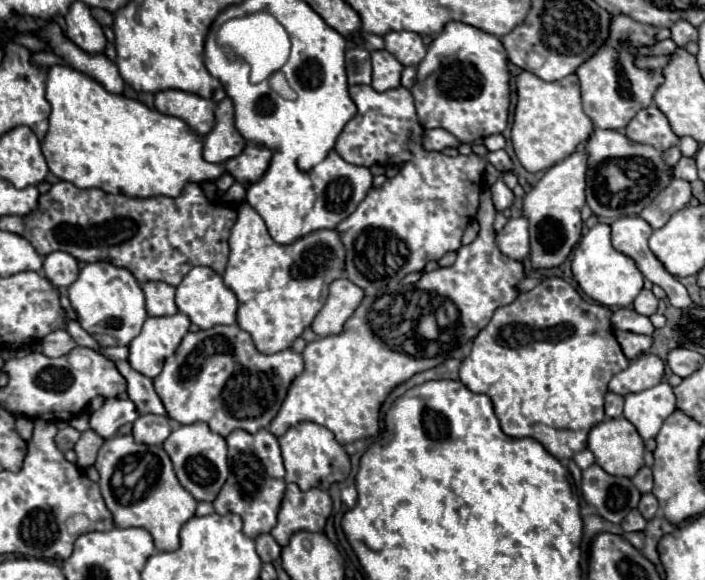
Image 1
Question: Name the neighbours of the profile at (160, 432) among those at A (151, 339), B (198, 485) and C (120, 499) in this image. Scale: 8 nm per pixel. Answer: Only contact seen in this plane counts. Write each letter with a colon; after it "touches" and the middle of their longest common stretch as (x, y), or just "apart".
A: apart
B: touches (169, 435)
C: touches (144, 443)

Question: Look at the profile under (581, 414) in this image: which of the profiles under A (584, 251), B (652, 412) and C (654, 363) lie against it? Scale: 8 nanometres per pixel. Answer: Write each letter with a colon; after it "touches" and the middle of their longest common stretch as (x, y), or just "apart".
A: touches (590, 299)
B: apart
C: touches (615, 374)

